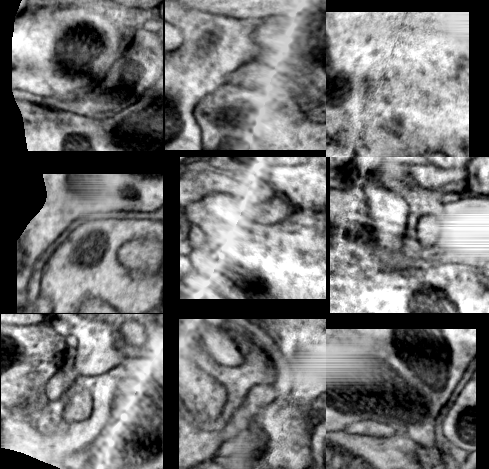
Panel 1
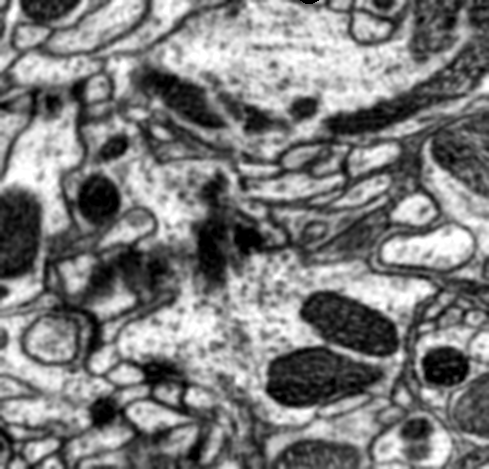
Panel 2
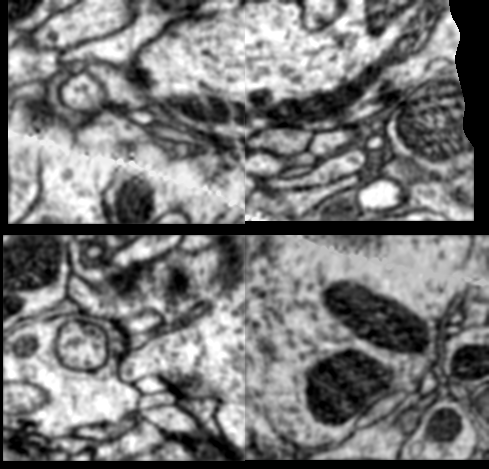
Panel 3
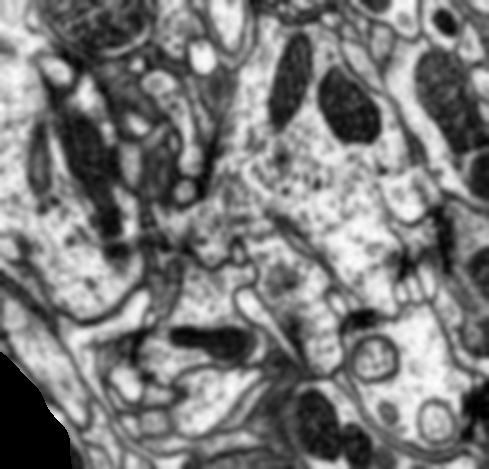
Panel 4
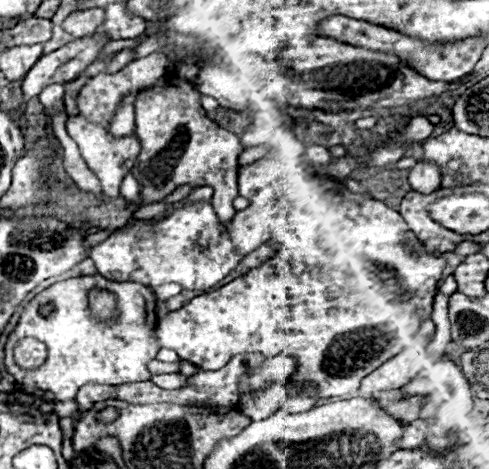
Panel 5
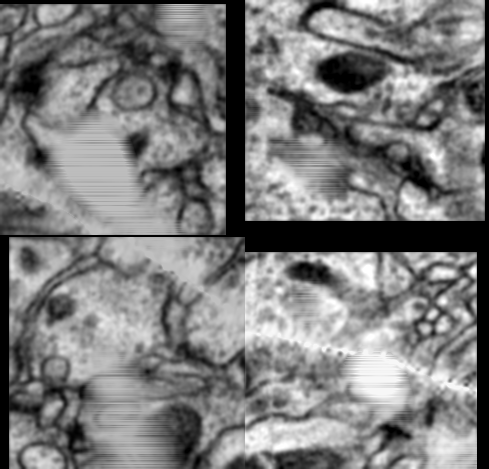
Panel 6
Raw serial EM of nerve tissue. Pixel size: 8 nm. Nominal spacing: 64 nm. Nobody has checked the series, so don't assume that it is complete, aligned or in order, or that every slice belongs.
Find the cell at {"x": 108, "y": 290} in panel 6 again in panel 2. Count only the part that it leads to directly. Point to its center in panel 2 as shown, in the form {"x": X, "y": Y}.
{"x": 66, "y": 394}

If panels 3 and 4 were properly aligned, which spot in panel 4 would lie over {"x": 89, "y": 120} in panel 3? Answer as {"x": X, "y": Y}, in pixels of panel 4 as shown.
{"x": 152, "y": 375}

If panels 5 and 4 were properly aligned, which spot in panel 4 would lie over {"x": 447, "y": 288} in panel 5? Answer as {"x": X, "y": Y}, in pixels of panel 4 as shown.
{"x": 289, "y": 14}

